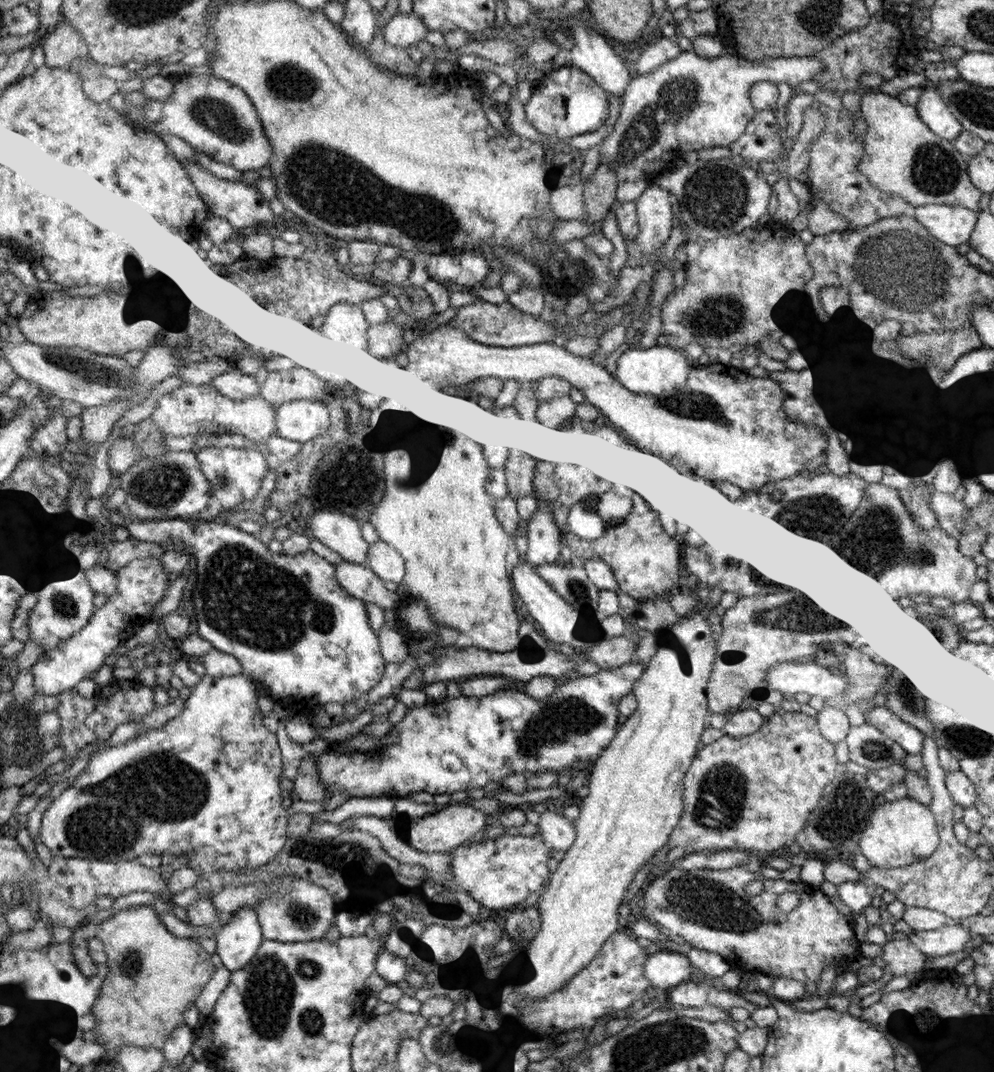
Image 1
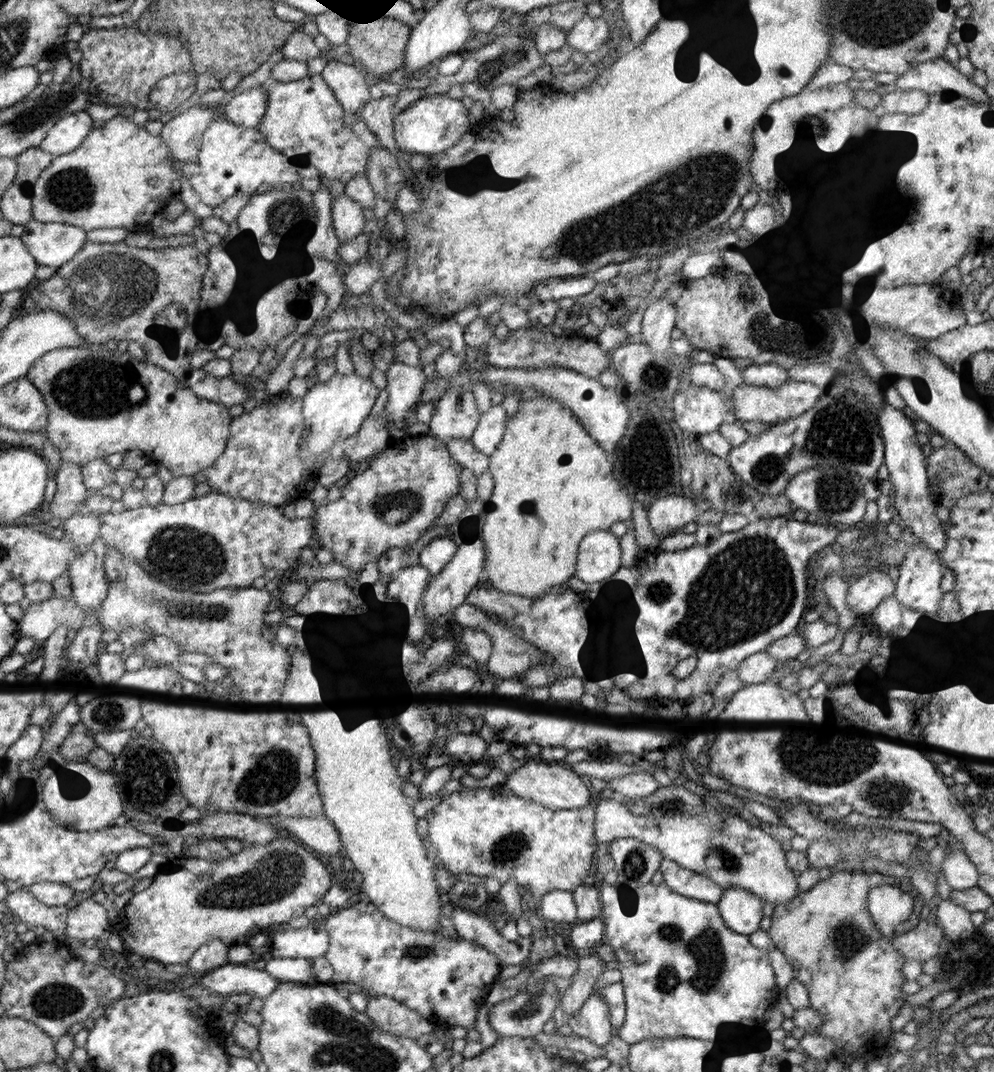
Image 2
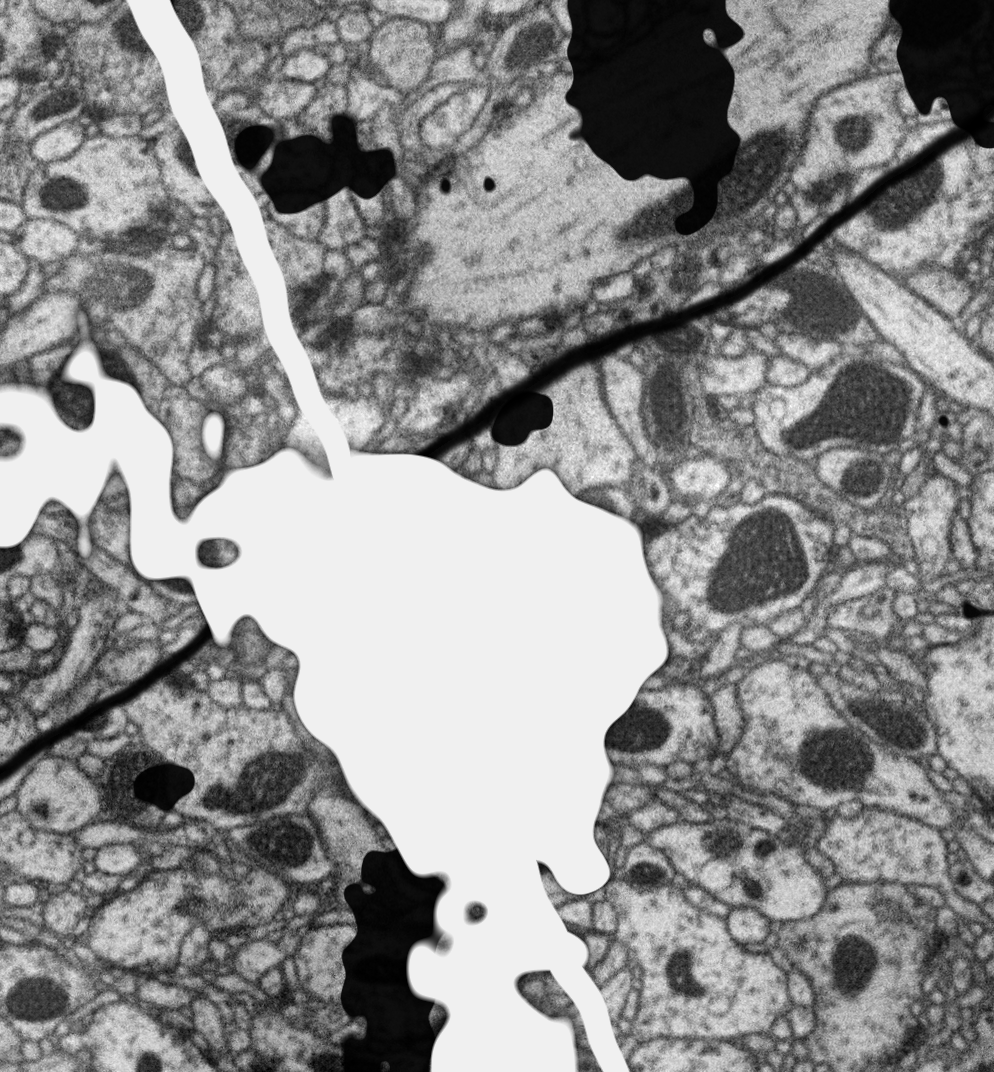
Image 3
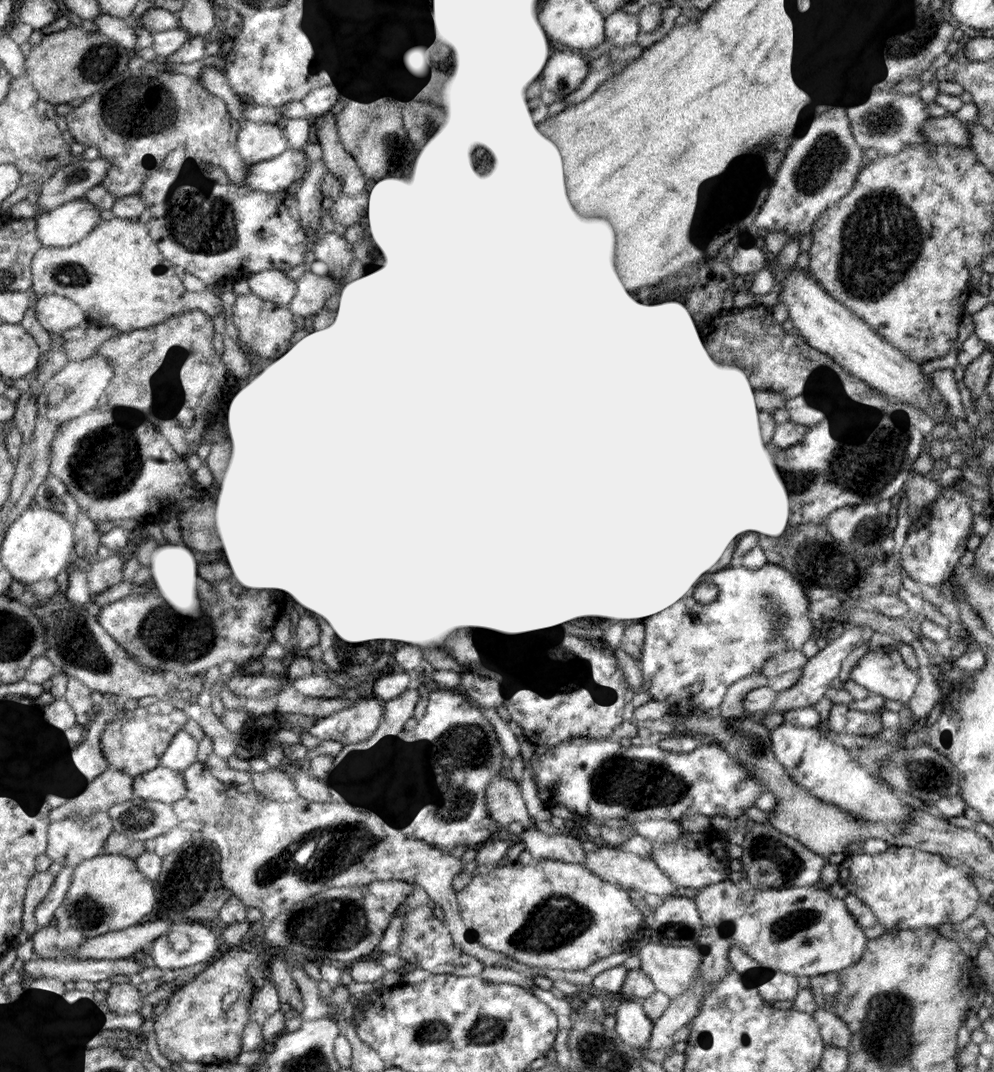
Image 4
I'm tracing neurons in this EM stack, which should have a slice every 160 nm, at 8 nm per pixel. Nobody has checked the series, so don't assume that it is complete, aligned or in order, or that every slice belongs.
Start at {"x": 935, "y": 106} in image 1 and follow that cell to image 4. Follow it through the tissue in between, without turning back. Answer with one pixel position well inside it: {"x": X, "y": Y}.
{"x": 64, "y": 226}

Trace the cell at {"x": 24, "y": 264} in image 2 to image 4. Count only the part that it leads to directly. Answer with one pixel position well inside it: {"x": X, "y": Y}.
{"x": 14, "y": 354}

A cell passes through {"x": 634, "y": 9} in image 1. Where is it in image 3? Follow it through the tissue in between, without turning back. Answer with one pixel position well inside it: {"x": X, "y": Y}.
{"x": 403, "y": 51}

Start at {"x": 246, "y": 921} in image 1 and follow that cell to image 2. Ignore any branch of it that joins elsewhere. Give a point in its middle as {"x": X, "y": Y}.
{"x": 743, "y": 912}

